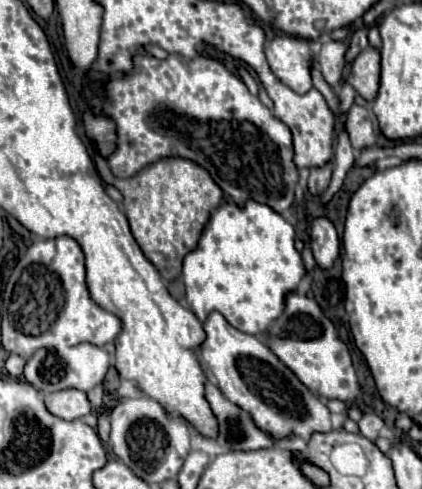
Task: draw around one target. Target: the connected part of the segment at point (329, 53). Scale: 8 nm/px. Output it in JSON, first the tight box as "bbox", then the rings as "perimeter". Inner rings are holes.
{"bbox":[317,40,347,88],"perimeter":[[[327,40],[321,46],[321,52],[317,56],[317,62],[321,66],[321,74],[325,78],[325,82],[331,88],[337,88],[341,76],[343,76],[343,66],[345,66],[345,50],[347,50],[347,42],[335,42],[335,40]]]}

